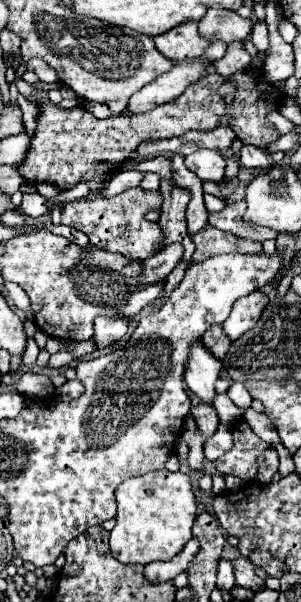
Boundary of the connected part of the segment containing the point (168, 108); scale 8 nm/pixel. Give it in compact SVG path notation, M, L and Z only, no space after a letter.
M214 66L208 68L208 76L200 82L188 86L180 98L148 110L144 114L114 114L110 118L98 120L84 108L62 108L40 94L38 106L38 126L30 140L24 162L20 164L20 174L26 182L46 182L60 190L70 190L78 182L86 182L90 196L100 196L104 182L134 156L136 148L150 140L164 140L182 136L190 130L212 130L222 122L226 102L218 88L224 86L228 78L216 74Z

